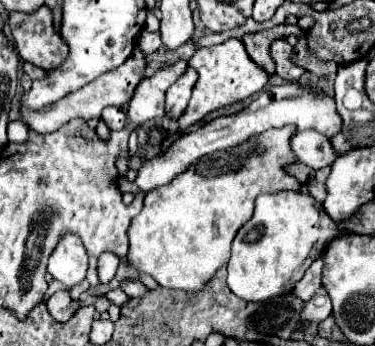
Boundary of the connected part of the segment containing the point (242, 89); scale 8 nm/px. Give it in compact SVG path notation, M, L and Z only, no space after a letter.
M229 38L223 44L199 48L193 54L193 58L189 60L189 66L193 66L199 72L199 80L193 88L193 96L191 96L191 102L185 110L185 114L179 118L181 130L187 130L191 124L199 122L205 114L209 114L221 106L245 100L249 96L261 92L271 78L265 72L265 68L259 68L259 64L249 60L249 54L245 52L245 44L237 38Z

